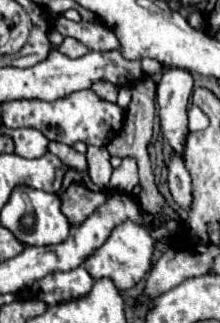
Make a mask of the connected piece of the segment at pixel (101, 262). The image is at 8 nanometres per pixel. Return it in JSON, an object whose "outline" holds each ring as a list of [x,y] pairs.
{"outline":[[[127,220],[111,232],[111,238],[93,256],[89,256],[83,262],[83,266],[93,276],[93,280],[109,278],[109,280],[113,280],[113,284],[117,284],[117,288],[121,292],[127,292],[127,290],[135,288],[135,284],[139,284],[145,278],[145,274],[151,270],[153,250],[155,250],[155,242],[149,236],[149,232],[143,226],[137,226]]]}

